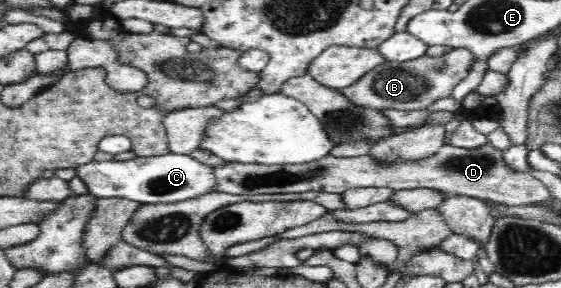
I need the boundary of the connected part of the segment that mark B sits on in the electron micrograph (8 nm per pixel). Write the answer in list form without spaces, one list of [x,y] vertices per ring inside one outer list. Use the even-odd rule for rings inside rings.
[[[452,48],[443,57],[423,55],[415,60],[405,62],[386,61],[367,72],[363,78],[357,80],[347,88],[340,91],[357,106],[385,110],[423,110],[437,102],[440,98],[449,96],[453,89],[471,74],[475,64],[473,53],[466,48]]]

